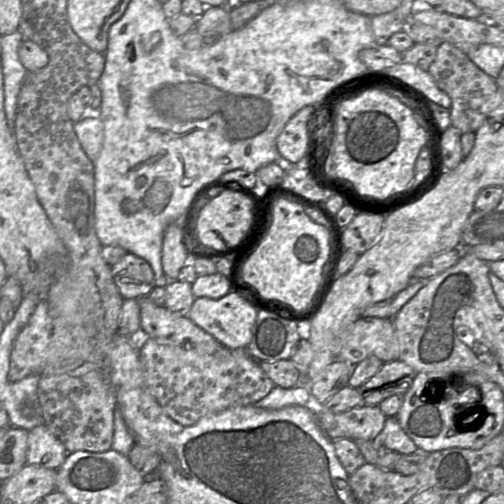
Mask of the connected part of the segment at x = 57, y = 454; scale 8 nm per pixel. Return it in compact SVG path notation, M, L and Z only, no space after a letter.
M44 424L28 431L26 465L58 470L66 456L64 445Z

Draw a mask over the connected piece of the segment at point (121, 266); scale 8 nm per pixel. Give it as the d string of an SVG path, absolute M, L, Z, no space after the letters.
M125 254L111 266L111 272L124 300L148 296L155 287L150 264L134 254Z

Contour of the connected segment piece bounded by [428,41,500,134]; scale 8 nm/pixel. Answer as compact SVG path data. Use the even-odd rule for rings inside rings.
M442 42L428 72L437 86L451 99L450 118L452 125L460 132L476 132L500 100L500 88L496 80L478 68L458 47Z

